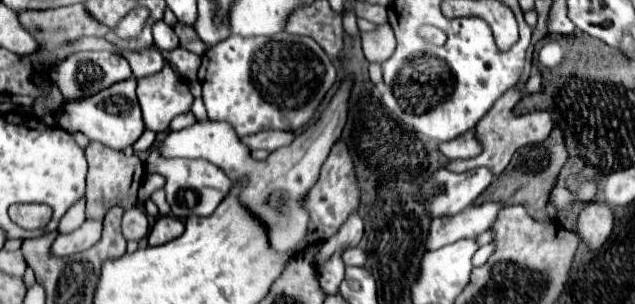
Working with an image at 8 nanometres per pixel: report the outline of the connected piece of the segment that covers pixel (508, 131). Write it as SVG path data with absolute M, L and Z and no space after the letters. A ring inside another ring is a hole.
M513 89L509 95L503 95L489 111L489 115L485 115L485 119L481 119L481 123L475 127L475 135L481 139L481 143L485 143L485 151L477 157L471 159L469 163L449 163L447 169L463 173L475 167L489 167L495 175L501 175L505 171L505 167L509 165L513 153L523 147L523 145L531 145L531 143L541 143L549 137L551 129L555 127L551 113L527 113L527 115L513 115L513 105L519 99L519 89Z

